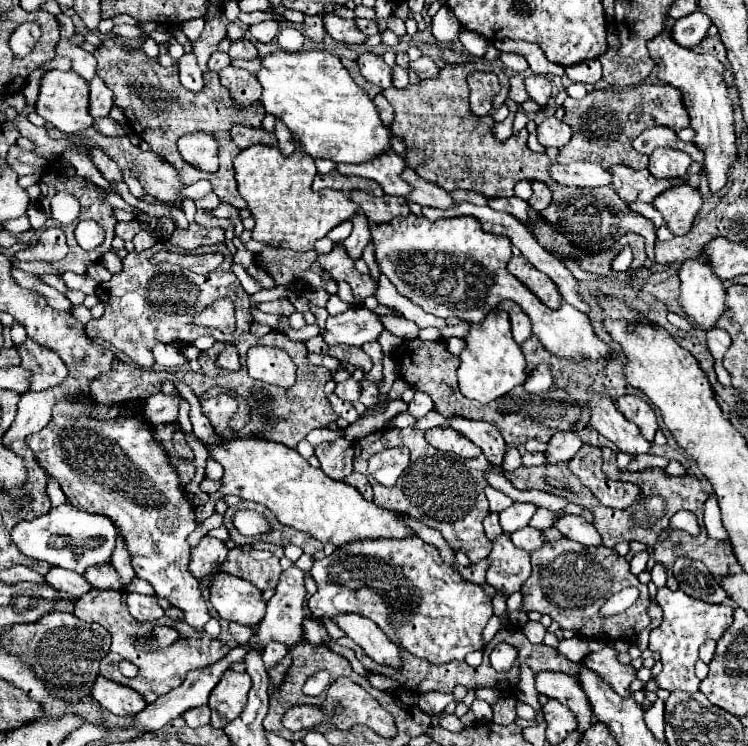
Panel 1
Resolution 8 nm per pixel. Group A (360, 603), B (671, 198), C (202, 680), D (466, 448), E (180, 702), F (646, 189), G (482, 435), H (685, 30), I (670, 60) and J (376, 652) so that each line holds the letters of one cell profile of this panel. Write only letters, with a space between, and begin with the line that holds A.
A
B
C E
D
F
G
H
I
J

